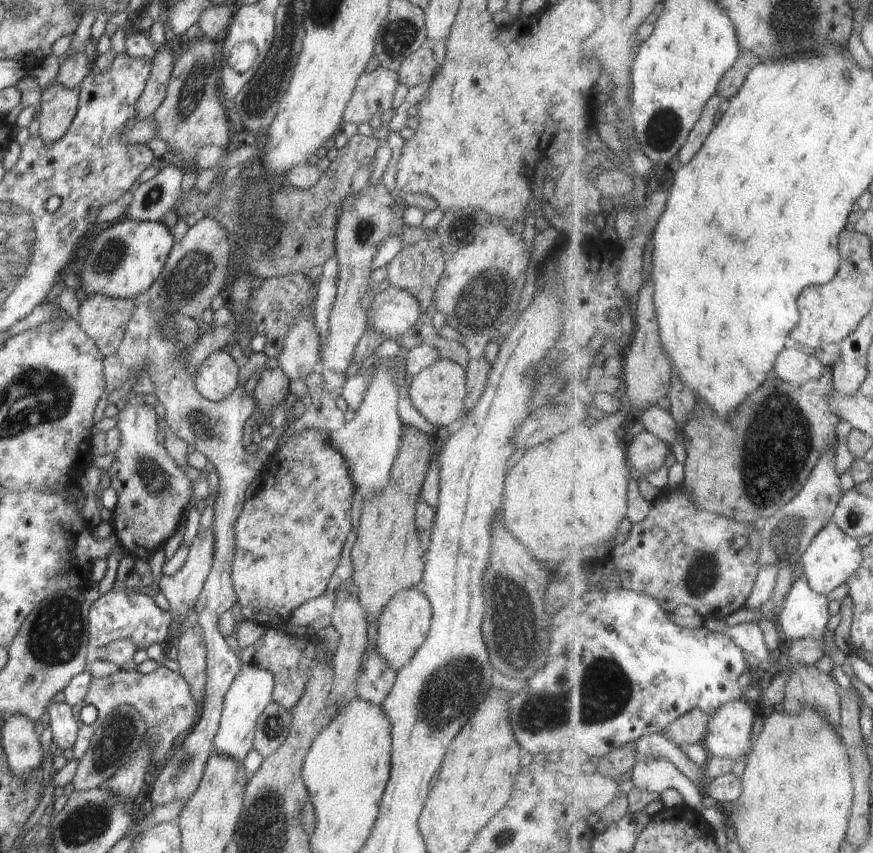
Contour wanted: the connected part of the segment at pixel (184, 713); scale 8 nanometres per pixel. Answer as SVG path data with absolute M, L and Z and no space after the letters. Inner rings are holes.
M160 666L151 673L142 674L136 670L118 671L103 679L92 679L87 695L80 706L73 707L73 715L78 723L79 731L73 746L74 758L79 761L89 749L93 736L97 732L98 722L104 720L114 708L120 705L130 705L142 715L147 724L144 739L152 741L153 763L156 769L165 762L167 752L171 749L176 738L184 738L200 718L200 705L192 696L189 684L176 673L165 666ZM91 704L98 711L97 721L86 725L80 720L81 707Z

